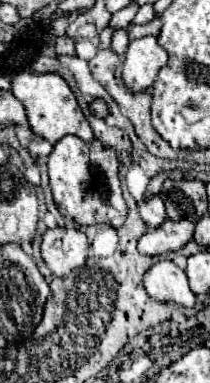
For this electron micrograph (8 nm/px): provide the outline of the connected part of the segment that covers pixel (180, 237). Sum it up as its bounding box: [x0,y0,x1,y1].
[138,220,194,256]

